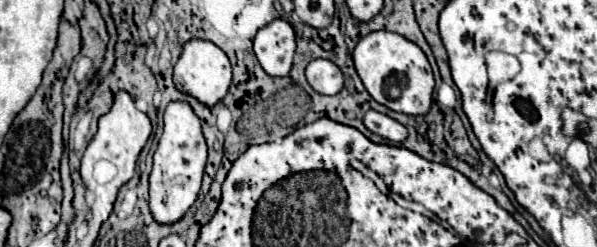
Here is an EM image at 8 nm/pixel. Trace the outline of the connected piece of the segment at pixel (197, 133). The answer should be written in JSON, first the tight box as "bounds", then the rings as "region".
{"bounds":[150,102,206,224],"region":[[[170,102],[164,110],[164,132],[150,172],[150,212],[160,224],[178,222],[194,204],[206,166],[206,142],[200,120],[188,102]]]}

